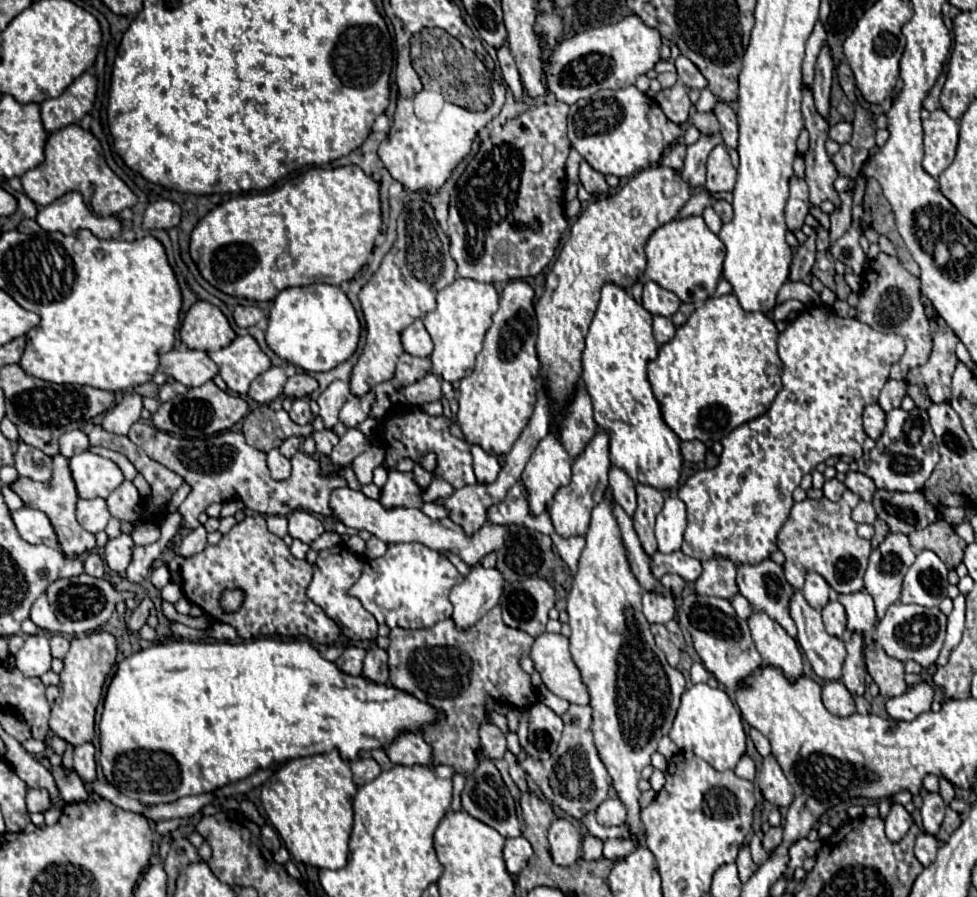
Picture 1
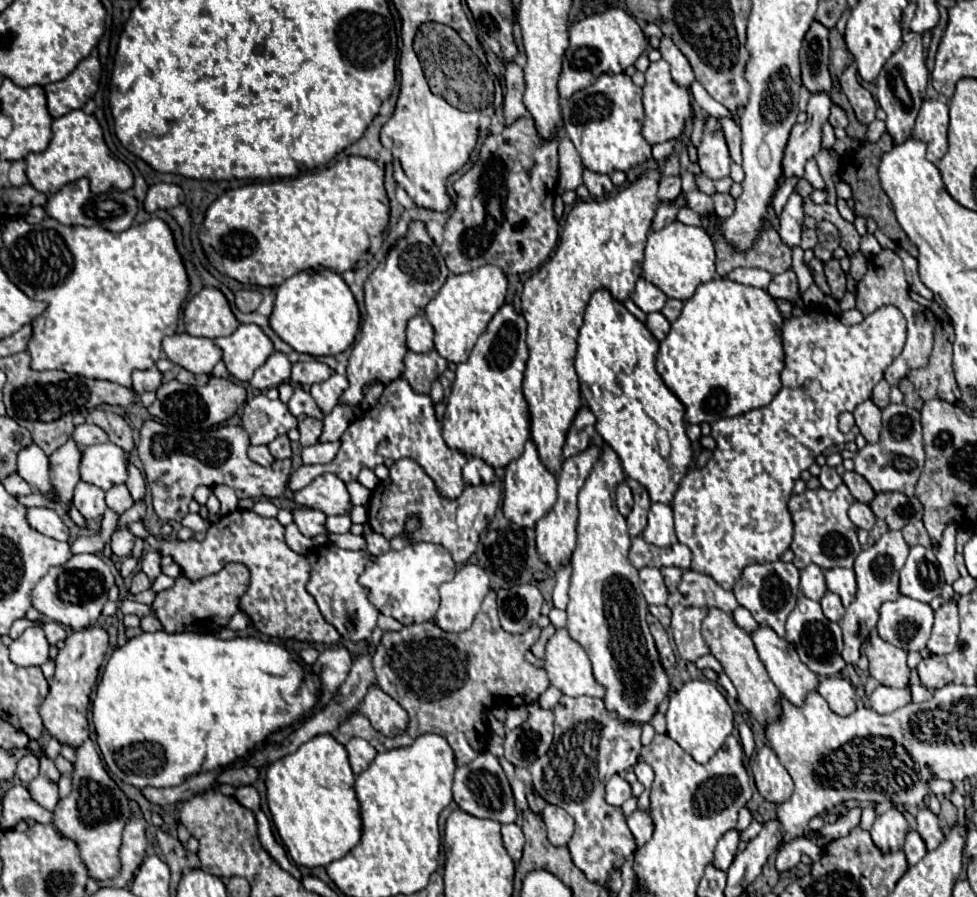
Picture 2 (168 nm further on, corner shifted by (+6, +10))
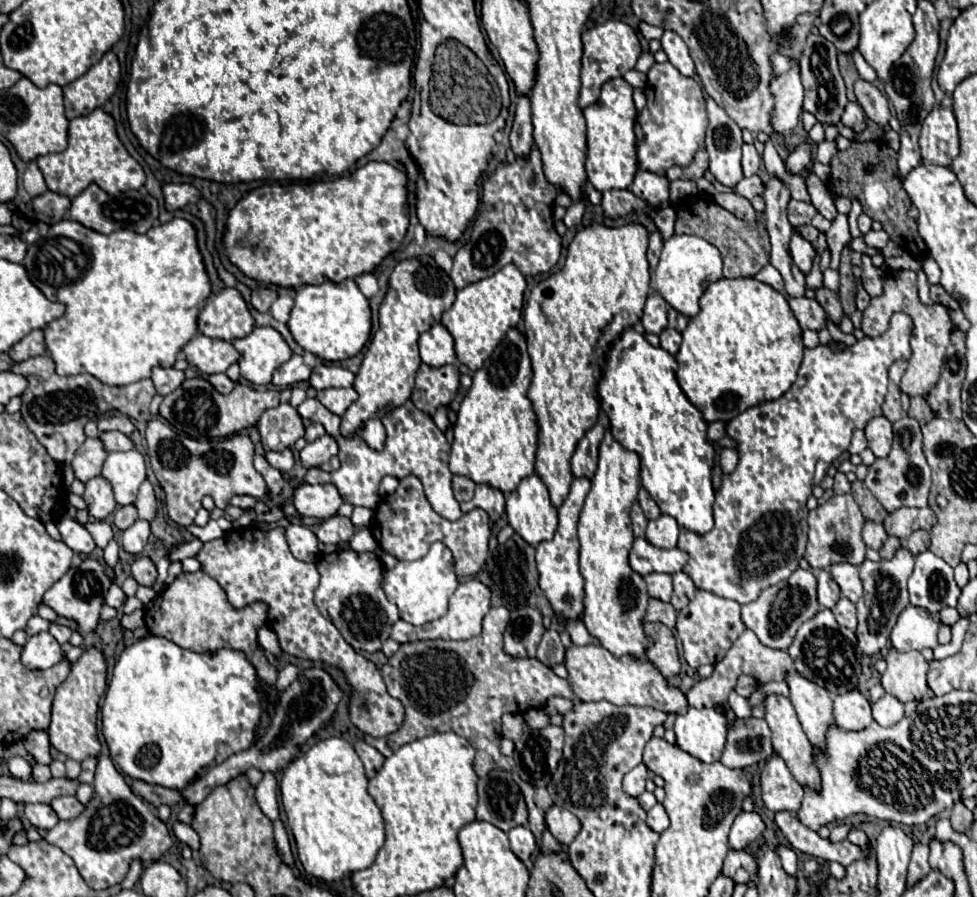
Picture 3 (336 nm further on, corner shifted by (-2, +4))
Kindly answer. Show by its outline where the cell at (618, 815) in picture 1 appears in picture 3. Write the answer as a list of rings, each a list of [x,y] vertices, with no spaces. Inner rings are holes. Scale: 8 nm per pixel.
[[[640,763],[630,773],[624,775],[624,791],[632,797],[638,797],[640,793],[646,791],[646,779],[648,779],[648,767]]]

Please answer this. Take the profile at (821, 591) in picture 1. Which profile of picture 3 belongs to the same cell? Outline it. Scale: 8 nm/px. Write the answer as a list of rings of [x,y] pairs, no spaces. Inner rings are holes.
[[[822,569],[816,575],[818,575],[818,601],[822,607],[832,609],[836,605],[836,601],[840,599],[840,587],[832,579],[828,569]]]

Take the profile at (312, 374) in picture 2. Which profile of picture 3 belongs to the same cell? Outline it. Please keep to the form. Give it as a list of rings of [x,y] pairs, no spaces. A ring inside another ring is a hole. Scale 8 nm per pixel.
[[[320,363],[314,367],[310,385],[314,389],[328,389],[328,387],[352,387],[354,373],[332,363]]]

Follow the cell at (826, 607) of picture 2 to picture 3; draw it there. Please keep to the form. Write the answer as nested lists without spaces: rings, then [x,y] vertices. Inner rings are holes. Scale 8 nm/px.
[[[840,597],[840,601],[836,603],[836,607],[832,609],[832,613],[836,615],[838,625],[848,627],[848,629],[856,629],[856,605],[852,601],[848,601],[846,597]]]

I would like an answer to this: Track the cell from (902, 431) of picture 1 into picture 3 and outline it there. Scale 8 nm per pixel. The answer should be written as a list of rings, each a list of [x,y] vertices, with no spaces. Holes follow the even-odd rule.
[[[908,415],[892,423],[894,429],[894,445],[886,459],[876,459],[874,465],[868,467],[866,487],[872,495],[884,505],[888,513],[900,507],[926,507],[928,491],[930,491],[930,465],[922,453],[922,433],[920,423]]]

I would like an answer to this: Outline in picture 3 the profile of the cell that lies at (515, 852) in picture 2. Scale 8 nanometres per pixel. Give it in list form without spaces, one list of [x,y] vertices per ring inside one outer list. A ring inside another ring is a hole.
[[[514,827],[508,833],[508,837],[510,837],[512,851],[516,853],[516,857],[520,857],[526,867],[531,870],[533,867],[532,853],[536,851],[536,839],[532,831],[528,827]]]

